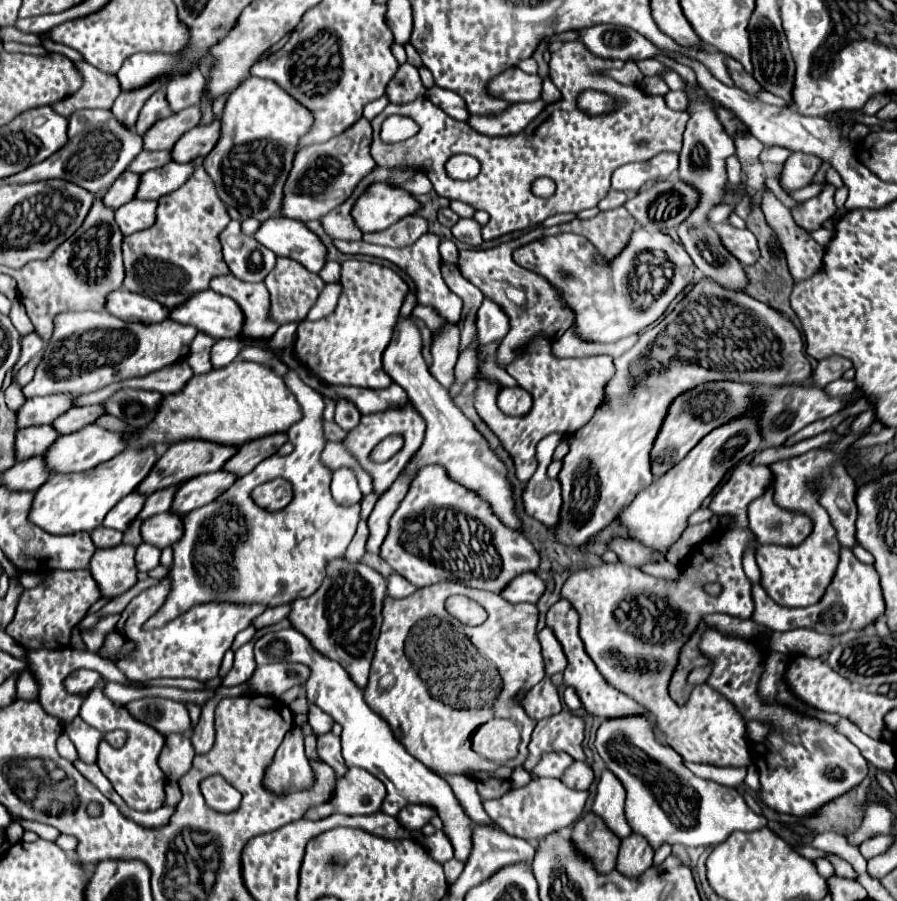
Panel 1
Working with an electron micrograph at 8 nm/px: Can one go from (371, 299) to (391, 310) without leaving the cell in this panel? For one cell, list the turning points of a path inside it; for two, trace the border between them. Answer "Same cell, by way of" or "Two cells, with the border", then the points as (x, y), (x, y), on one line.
Same cell, by way of (380, 306)

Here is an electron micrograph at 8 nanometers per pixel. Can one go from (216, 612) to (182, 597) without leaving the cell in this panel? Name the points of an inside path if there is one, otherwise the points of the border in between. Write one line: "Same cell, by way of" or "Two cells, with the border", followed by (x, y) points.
Two cells, with the border (158, 629), (166, 623), (173, 621), (176, 617), (183, 615), (186, 611), (189, 611), (189, 608), (195, 607), (197, 604), (255, 604)

